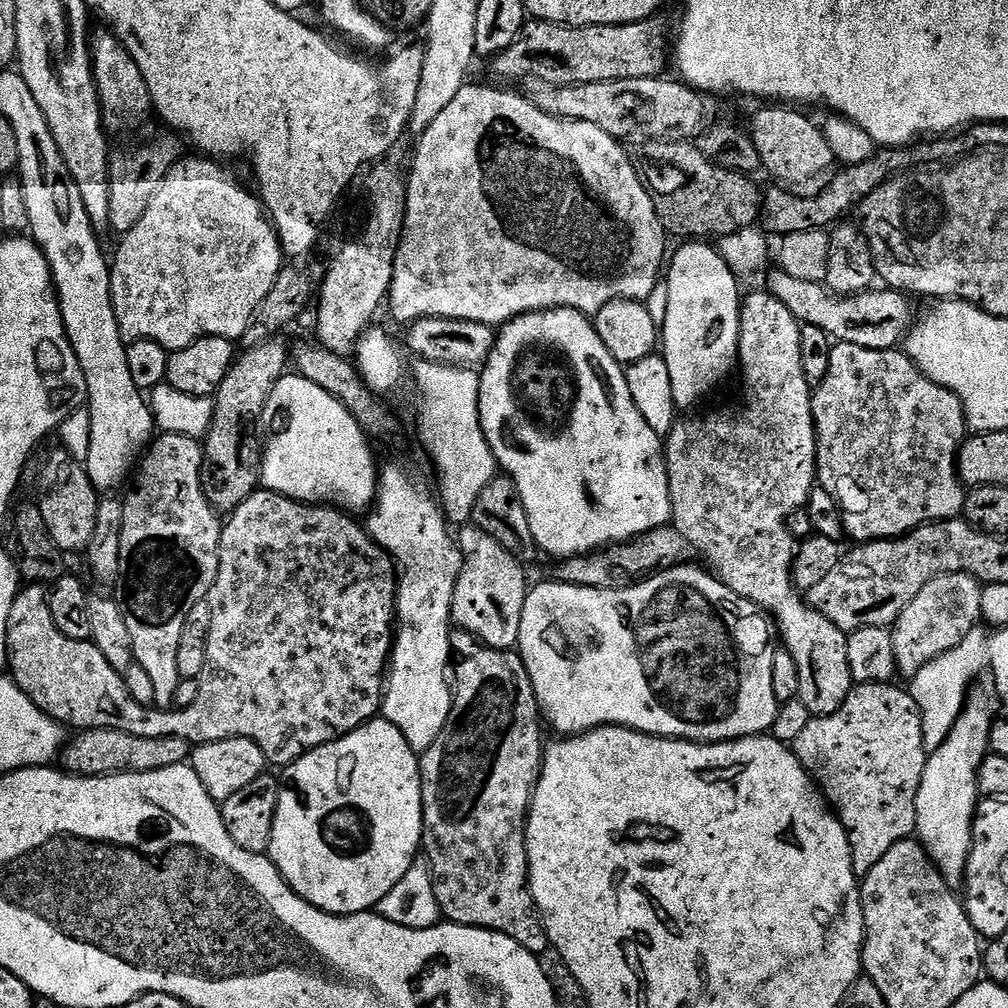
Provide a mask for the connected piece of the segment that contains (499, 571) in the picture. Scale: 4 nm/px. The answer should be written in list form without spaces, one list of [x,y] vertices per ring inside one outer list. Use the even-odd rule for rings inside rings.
[[[475,526],[459,529],[458,543],[464,555],[464,569],[452,599],[455,627],[464,628],[492,648],[515,649],[520,642],[522,610],[530,591],[525,565],[510,554],[490,534]]]

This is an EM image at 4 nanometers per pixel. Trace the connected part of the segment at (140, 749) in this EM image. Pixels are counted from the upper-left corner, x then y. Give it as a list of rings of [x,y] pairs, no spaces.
[[[85,728],[67,741],[62,749],[63,771],[73,776],[117,776],[119,772],[153,772],[185,763],[190,746],[182,738],[138,738],[122,730]]]

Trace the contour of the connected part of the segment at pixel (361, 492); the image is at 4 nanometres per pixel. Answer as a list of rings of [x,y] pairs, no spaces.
[[[285,374],[270,390],[264,416],[272,419],[274,427],[284,428],[262,448],[260,484],[267,491],[306,504],[335,506],[352,514],[373,507],[378,467],[368,445],[370,436],[338,398],[302,376]]]

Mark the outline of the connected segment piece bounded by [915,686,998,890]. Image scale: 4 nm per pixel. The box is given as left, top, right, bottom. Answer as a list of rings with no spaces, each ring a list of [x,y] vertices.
[[[979,686],[969,691],[958,722],[950,730],[946,742],[930,753],[916,799],[916,830],[919,843],[928,851],[942,878],[954,890],[964,882],[968,855],[972,849],[972,822],[981,799],[978,774],[982,762],[990,755],[988,743],[992,724],[998,718],[998,704],[993,693]]]

